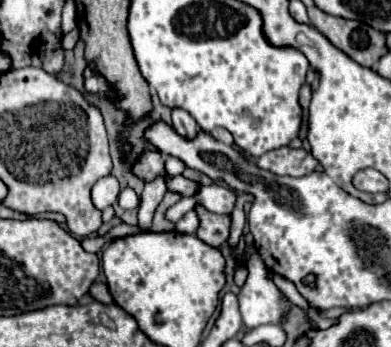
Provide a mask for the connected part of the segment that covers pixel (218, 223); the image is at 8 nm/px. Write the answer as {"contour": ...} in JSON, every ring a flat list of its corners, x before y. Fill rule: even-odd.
{"contour":[[196,206,196,208,198,208,198,212,202,212,202,224,200,224,196,236,202,242,218,248,222,242,228,240,228,234,230,234,230,216,212,214,212,212,208,212,202,206]]}

